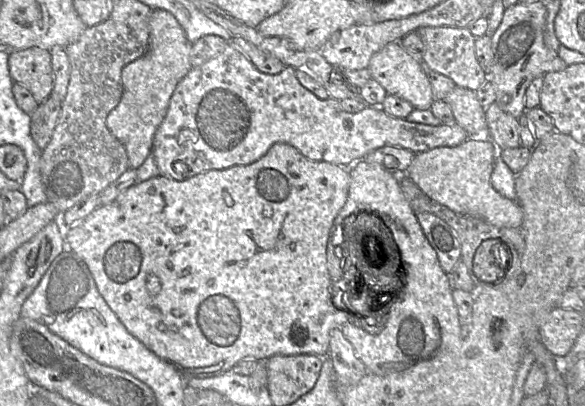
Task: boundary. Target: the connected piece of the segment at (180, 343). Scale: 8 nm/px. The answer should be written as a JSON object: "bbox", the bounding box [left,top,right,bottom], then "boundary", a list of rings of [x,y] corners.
{"bbox":[64,143,372,377],"boundary":[[[286,143],[273,144],[268,152],[257,161],[249,165],[236,165],[224,170],[210,170],[197,174],[191,178],[177,181],[166,178],[164,176],[155,176],[143,182],[138,182],[124,190],[115,200],[100,205],[94,209],[88,216],[71,227],[64,230],[65,243],[68,249],[76,253],[87,265],[91,276],[96,284],[97,290],[103,297],[109,308],[115,313],[120,322],[125,326],[127,331],[143,343],[150,351],[155,353],[162,360],[172,364],[175,369],[184,377],[214,377],[224,374],[240,360],[255,359],[267,360],[274,355],[299,355],[314,354],[320,357],[326,357],[329,351],[330,332],[334,328],[341,328],[344,324],[352,323],[361,326],[367,331],[372,330],[370,324],[366,324],[365,320],[360,320],[354,315],[343,309],[336,308],[330,301],[328,289],[337,288],[337,292],[342,292],[339,280],[332,280],[327,267],[327,245],[331,235],[334,220],[340,210],[345,205],[348,198],[350,185],[349,169],[339,165],[335,165],[325,161],[313,161],[302,155],[295,147]]]}

